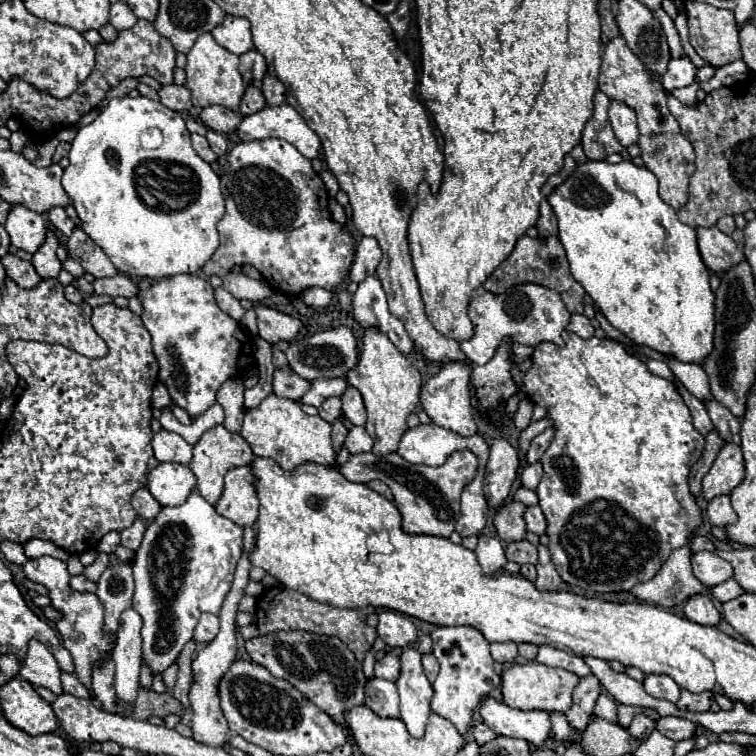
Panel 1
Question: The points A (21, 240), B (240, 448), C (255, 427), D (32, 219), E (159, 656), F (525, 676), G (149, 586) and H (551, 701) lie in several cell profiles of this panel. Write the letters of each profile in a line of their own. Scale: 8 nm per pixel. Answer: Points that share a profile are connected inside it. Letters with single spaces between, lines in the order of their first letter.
A D
B
C
E G
F H

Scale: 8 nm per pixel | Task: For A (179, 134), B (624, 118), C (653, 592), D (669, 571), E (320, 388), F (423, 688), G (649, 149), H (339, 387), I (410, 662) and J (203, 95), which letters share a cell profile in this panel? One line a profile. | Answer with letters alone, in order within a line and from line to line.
A
B
C D
E H
F I
G
J

